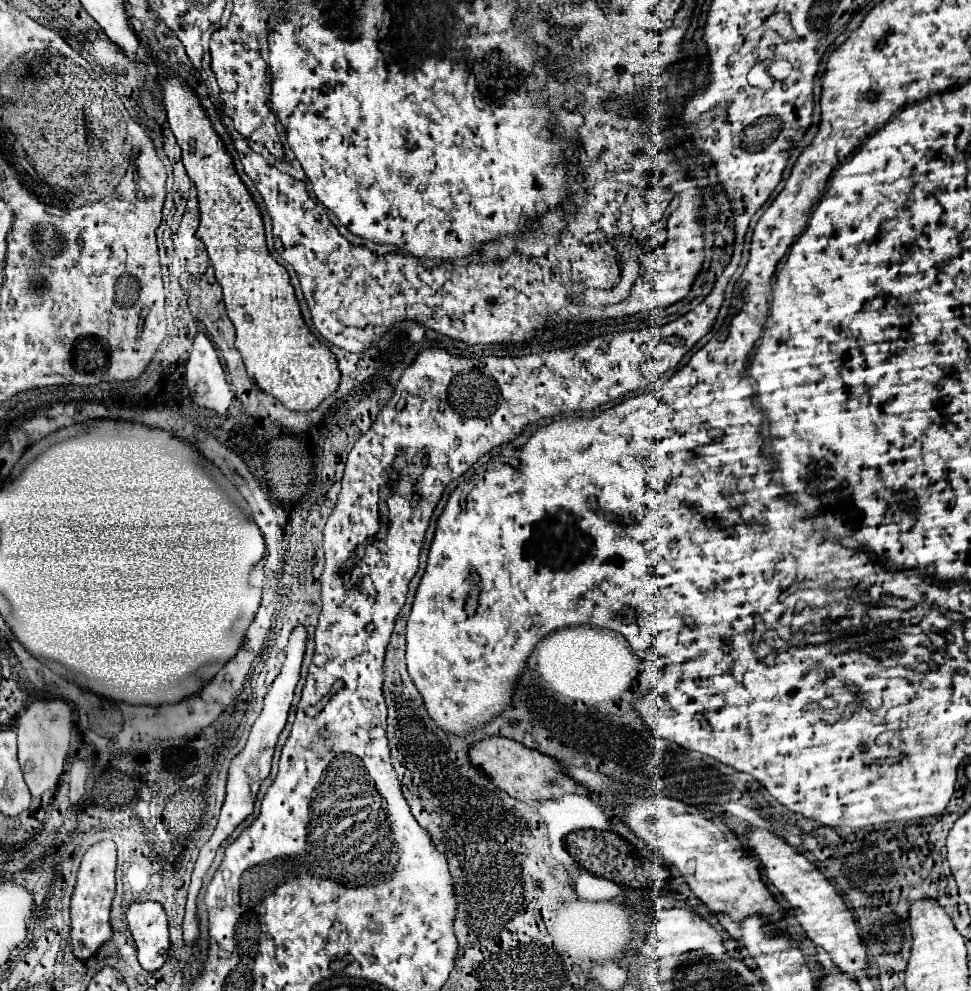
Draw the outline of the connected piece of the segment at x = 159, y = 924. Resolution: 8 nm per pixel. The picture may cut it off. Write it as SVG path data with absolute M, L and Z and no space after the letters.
M132 903L126 911L130 933L136 941L138 963L146 971L156 971L168 957L168 921L160 903Z

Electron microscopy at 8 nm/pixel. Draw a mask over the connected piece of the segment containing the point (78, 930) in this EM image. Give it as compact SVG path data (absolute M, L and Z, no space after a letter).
M98 841L94 843L82 857L76 887L70 901L70 943L74 947L74 955L78 959L88 959L94 955L102 943L112 937L110 927L110 905L114 899L114 867L116 867L116 845L114 841Z

